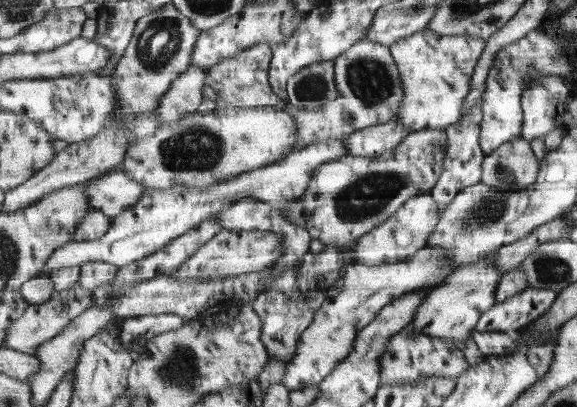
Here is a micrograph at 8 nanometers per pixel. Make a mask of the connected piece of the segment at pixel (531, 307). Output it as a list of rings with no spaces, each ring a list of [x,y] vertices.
[[[526,287],[519,294],[484,311],[477,320],[475,330],[514,334],[547,311],[555,296],[556,293],[550,289]]]

